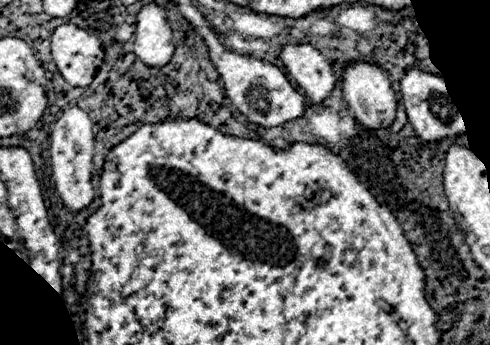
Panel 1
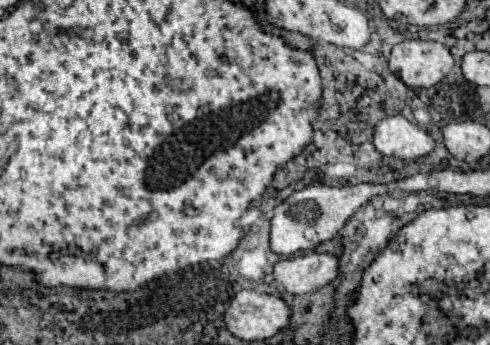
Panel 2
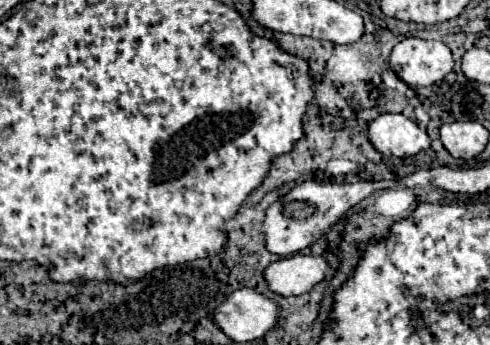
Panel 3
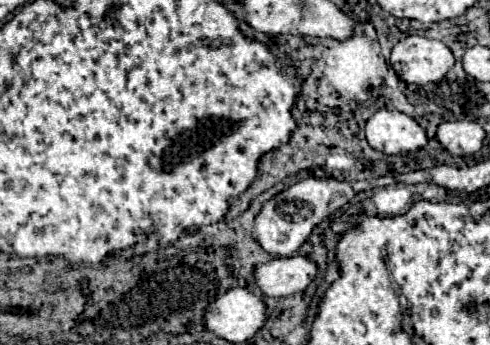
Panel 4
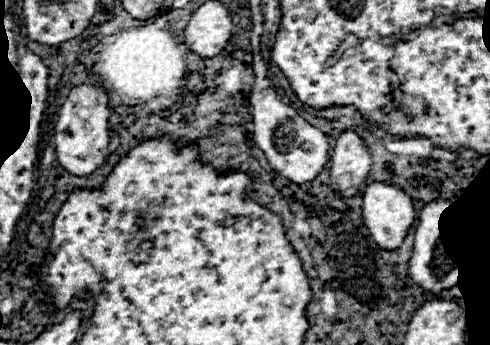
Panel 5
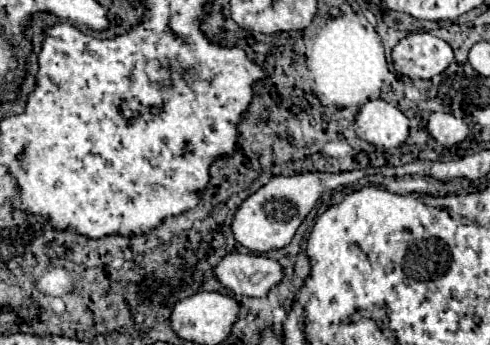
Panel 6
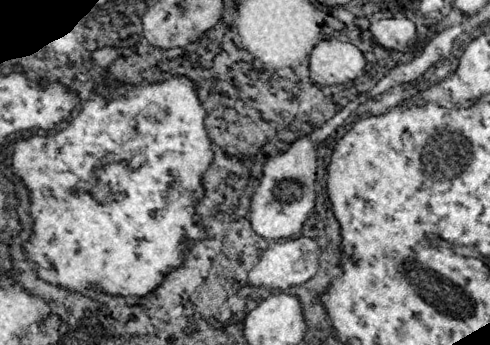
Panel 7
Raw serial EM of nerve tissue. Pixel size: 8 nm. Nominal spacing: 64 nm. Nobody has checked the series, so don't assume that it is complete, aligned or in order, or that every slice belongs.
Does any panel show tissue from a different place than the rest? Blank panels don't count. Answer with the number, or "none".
none

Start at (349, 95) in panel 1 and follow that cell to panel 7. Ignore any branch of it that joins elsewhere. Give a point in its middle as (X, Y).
(277, 324)

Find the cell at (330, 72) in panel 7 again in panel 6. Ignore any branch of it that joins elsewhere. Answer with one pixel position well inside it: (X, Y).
(379, 123)

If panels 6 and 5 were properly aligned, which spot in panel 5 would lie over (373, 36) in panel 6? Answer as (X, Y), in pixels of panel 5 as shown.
(117, 36)

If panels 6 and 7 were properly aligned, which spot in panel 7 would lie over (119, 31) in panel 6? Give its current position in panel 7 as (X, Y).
(65, 113)

